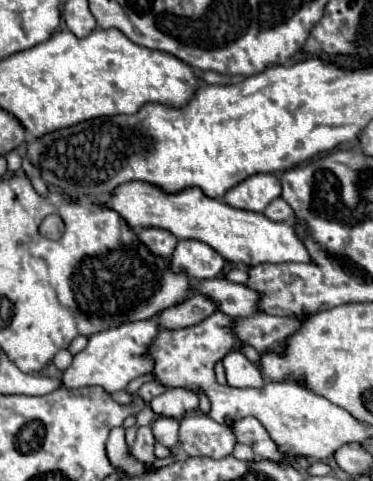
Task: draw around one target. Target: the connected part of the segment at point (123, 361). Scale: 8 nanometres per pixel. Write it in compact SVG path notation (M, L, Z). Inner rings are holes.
M156 318L146 322L128 322L110 330L102 330L92 334L88 346L78 352L72 364L62 372L62 386L64 388L80 388L80 386L102 386L108 392L118 392L128 386L130 380L144 376L152 370L152 360L144 358L150 342L158 332Z

